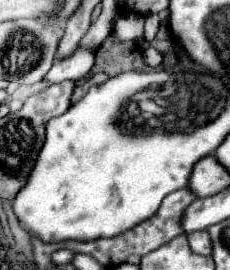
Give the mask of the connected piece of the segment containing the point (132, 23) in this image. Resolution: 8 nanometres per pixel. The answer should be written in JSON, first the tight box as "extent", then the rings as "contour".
{"extent":[114,16,144,42],"contour":[[[120,16],[114,22],[116,42],[142,42],[144,40],[144,18],[142,16]]]}

